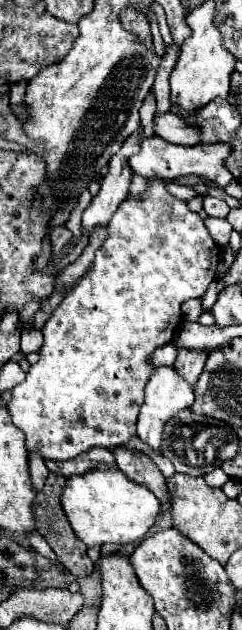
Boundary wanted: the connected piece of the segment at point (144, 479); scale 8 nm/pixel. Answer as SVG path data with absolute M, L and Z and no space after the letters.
M115 447L111 451L117 459L117 467L129 479L151 489L155 493L155 497L161 501L161 509L167 511L169 509L169 503L165 499L165 483L167 481L161 475L161 471L157 469L157 465L151 461L151 457L145 455L143 451L135 451L135 449L127 449L127 447Z

